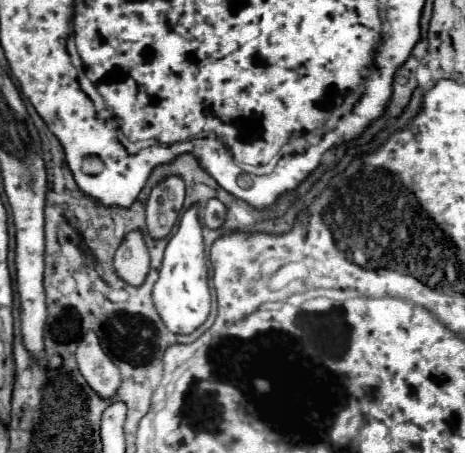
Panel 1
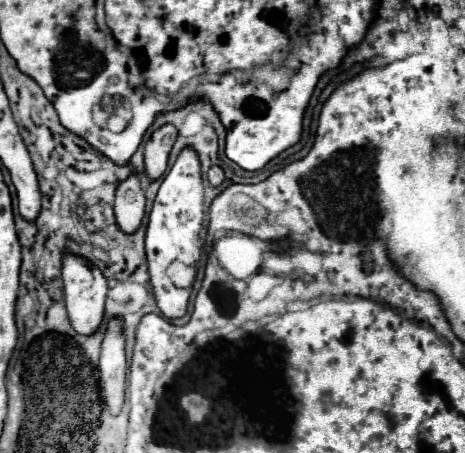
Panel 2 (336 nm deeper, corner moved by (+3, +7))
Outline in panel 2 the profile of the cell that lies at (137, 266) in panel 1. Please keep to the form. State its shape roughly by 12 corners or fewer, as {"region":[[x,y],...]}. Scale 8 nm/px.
{"region":[[138,174],[116,186],[118,226],[132,234],[144,218]]}

